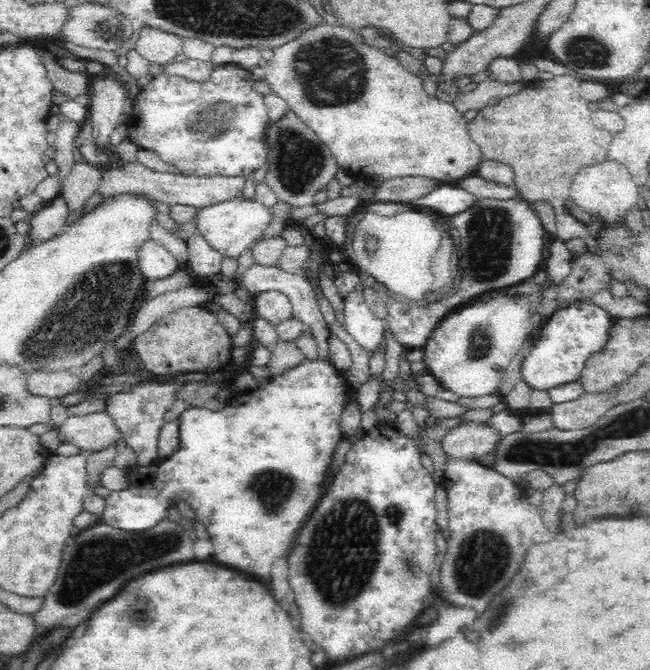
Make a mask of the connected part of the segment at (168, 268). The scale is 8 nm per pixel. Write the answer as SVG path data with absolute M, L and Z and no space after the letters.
M148 240L137 250L140 272L147 280L158 280L174 273L179 266L176 259L160 244Z

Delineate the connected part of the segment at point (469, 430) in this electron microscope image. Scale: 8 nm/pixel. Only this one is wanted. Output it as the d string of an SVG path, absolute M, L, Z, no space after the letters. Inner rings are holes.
M468 420L448 431L441 441L443 450L451 456L470 456L478 459L496 450L504 434L491 422Z

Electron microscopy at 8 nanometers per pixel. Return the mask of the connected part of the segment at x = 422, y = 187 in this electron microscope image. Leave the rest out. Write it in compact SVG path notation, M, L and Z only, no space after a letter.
M407 175L384 180L378 190L376 201L415 202L424 196L428 196L442 181L428 176Z

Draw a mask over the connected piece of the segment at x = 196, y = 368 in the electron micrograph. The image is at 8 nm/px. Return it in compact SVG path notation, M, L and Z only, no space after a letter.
M195 306L180 308L163 315L146 332L139 334L134 340L135 351L143 361L143 368L151 374L170 376L180 373L204 372L214 374L228 368L232 361L232 336L220 324L218 318Z

